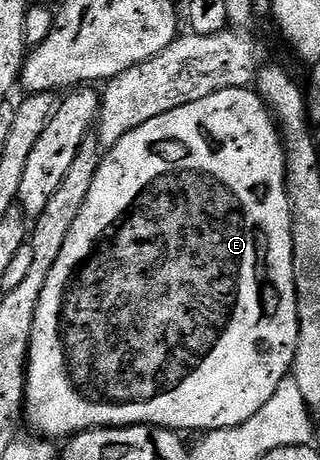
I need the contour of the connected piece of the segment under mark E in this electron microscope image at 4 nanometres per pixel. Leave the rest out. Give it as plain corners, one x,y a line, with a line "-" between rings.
246,87
218,91
201,101
181,105
181,109
172,109
151,121
146,121
131,132
125,133
121,137
121,141
117,141
102,156
97,169
97,177
93,177
93,185
89,188
89,197
85,197
85,205
81,205
81,213
77,213
77,221
73,221
73,229
69,229
69,237
65,237
61,257
57,257
57,265
53,265
52,271
49,272
49,281
45,281
45,289
41,289
41,301
37,301
37,317
33,317
31,348
27,354
25,419
28,424
31,422
35,429
34,432
48,440
60,441
59,439
65,438
64,440
66,440
68,437
77,436
82,431
96,431
98,427
136,427
142,423
147,427
164,427
180,433
220,431
226,427
236,427
249,421
249,417
253,417
253,413
257,413
257,409
261,409
261,405
265,405
265,401
269,401
269,397
273,397
273,393
277,393
277,385
281,385
281,381
292,374
295,366
295,350
299,344
299,314
297,313
297,293
293,281
293,229
291,228
291,206
285,185
286,168
287,155
283,152
283,136
275,121
275,116
267,110
259,92

